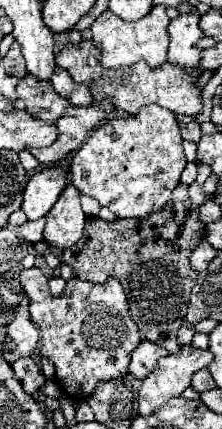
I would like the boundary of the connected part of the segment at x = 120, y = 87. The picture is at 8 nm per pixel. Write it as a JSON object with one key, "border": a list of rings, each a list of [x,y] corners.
{"border":[[[82,41],[80,49],[74,49],[72,45],[68,45],[66,49],[62,49],[60,55],[56,55],[56,61],[60,67],[64,67],[70,73],[74,83],[88,85],[92,99],[96,103],[110,101],[118,109],[130,115],[136,115],[142,107],[152,105],[152,103],[164,109],[170,109],[172,113],[182,113],[182,115],[192,115],[192,117],[202,113],[202,89],[196,87],[196,81],[202,75],[200,69],[190,69],[188,73],[186,69],[180,69],[178,65],[172,65],[172,63],[164,63],[152,69],[146,61],[138,61],[128,67],[106,71],[100,65],[100,51],[94,47],[92,41]]]}

